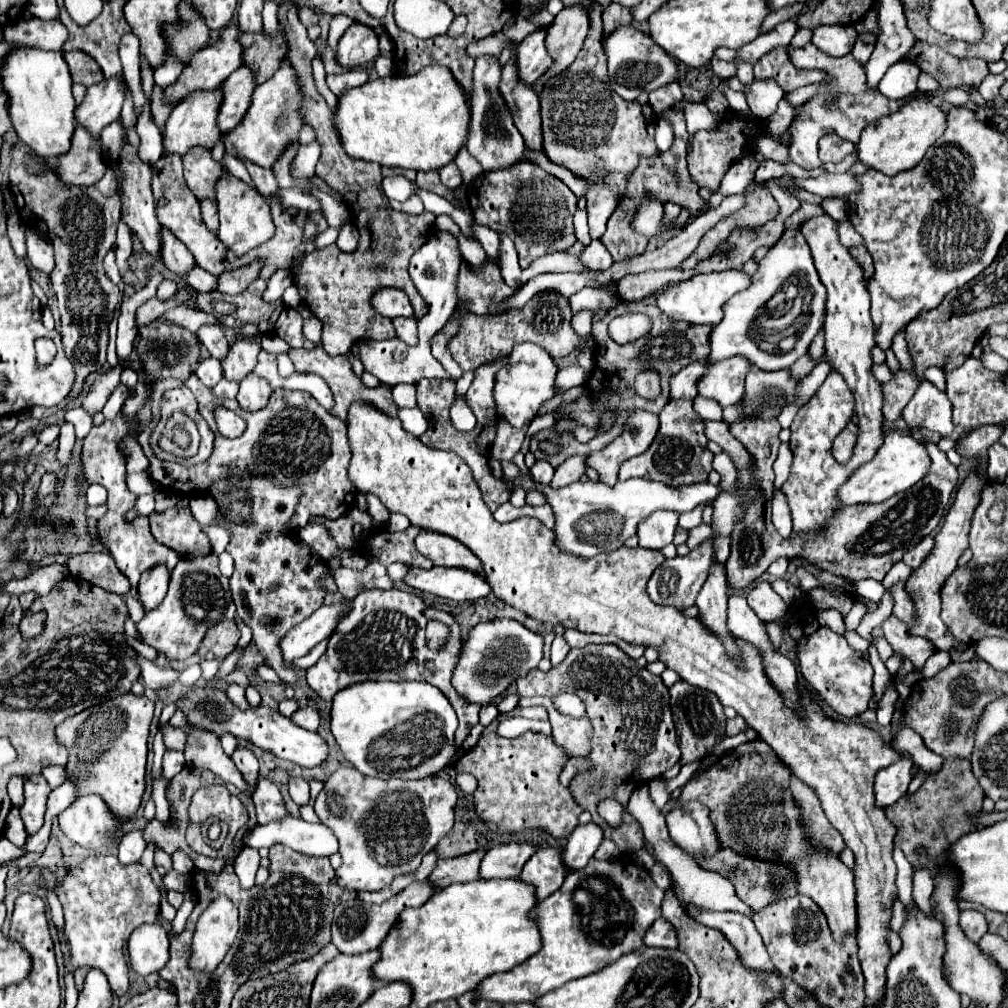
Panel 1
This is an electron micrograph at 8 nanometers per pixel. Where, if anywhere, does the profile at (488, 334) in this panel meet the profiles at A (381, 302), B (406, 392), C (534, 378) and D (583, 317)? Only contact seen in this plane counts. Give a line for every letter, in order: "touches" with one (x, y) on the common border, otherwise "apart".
A: apart
B: apart
C: touches (533, 342)
D: touches (573, 328)

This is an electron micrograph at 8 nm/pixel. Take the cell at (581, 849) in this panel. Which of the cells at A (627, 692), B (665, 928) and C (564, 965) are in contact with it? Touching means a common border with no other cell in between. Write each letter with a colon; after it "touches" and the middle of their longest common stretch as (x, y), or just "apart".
A: touches (597, 823)
B: apart
C: touches (583, 867)

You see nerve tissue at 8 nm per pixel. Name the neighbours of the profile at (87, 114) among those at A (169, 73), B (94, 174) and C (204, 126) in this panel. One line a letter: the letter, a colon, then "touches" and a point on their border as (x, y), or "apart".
A: apart
B: touches (88, 129)
C: apart

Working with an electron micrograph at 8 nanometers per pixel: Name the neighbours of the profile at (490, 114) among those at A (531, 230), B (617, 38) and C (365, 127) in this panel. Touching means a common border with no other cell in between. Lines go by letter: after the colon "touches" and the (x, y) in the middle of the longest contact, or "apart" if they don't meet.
A: touches (504, 169)
B: apart
C: touches (469, 121)

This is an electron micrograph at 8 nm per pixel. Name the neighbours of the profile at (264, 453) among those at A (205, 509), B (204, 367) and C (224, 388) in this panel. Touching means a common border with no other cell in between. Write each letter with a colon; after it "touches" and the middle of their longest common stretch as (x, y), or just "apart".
A: touches (200, 492)
B: touches (201, 381)
C: touches (218, 397)

